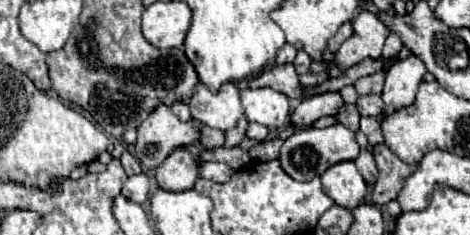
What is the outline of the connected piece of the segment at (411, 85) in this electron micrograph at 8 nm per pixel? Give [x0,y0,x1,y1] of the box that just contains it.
[382,54,426,116]

